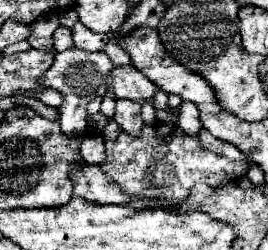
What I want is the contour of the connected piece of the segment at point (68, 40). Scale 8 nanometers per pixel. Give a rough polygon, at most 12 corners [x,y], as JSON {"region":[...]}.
{"region":[[58,26],[54,50],[74,48],[70,28]]}

